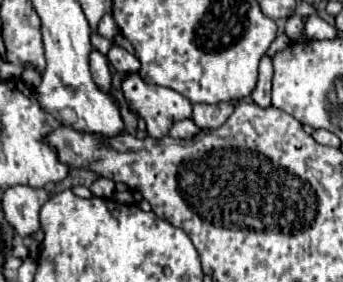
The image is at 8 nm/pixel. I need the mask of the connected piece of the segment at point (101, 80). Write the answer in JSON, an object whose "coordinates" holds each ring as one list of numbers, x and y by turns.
{"coordinates":[[97,50,91,52,91,74,93,74,93,80,99,86,99,90,103,90,103,92,111,90,111,72,107,66,107,58]]}

